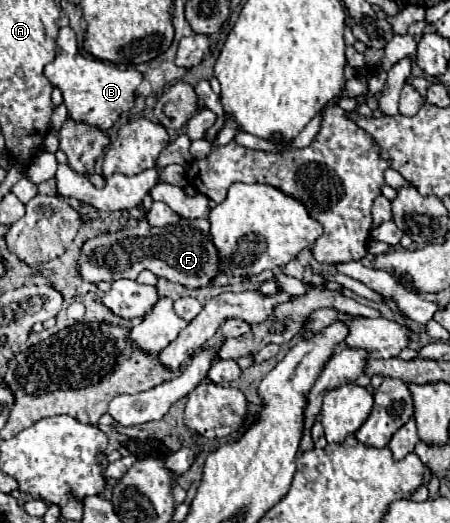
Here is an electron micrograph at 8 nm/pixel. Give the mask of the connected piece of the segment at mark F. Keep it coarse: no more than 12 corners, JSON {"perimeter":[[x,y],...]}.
{"perimeter":[[207,219],[97,235],[79,255],[91,283],[143,269],[189,289],[219,273]]}

